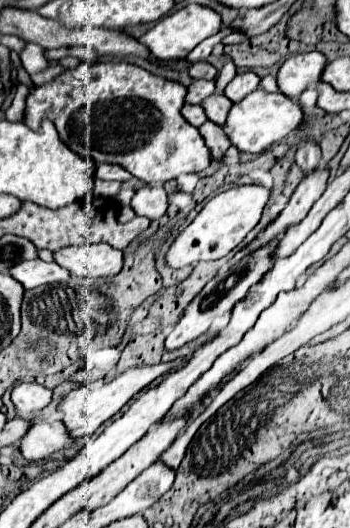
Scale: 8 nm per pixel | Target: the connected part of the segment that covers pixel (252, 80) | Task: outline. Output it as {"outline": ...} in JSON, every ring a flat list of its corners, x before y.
{"outline":[[243,71,243,73,237,73,237,77,227,85,225,89,225,95,237,103,241,99,245,99,249,93,257,91,259,89,259,83,261,83,261,77,253,71]]}

